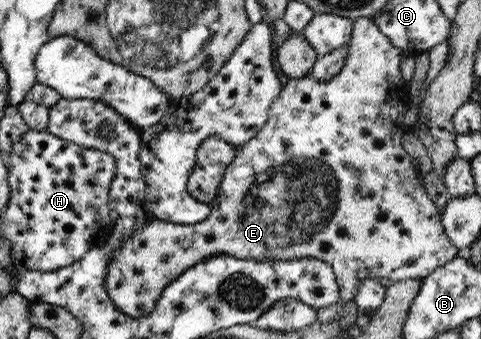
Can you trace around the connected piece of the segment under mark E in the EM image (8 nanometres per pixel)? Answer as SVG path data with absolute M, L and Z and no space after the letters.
M357 18L354 20L351 39L347 45L348 56L345 65L335 77L330 80L318 80L309 73L300 77L300 79L291 78L285 83L284 89L281 90L281 93L269 108L267 123L259 130L257 136L250 139L243 148L236 152L233 162L227 167L223 180L218 187L215 200L210 205L211 213L203 221L193 225L181 225L150 216L143 225L140 225L129 236L129 239L125 240L124 244L118 247L116 252L112 253L109 262L109 273L105 277L104 284L116 308L129 317L147 317L156 306L157 299L161 297L162 291L171 281L187 272L193 265L197 265L197 262L202 259L217 254L229 254L230 256L257 261L265 258L268 260L294 260L304 257L320 259L328 263L335 272L335 280L337 280L337 285L340 287L340 303L354 300L357 288L365 278L376 280L387 278L392 283L418 278L423 281L435 269L462 254L446 234L442 219L439 217L439 209L429 199L428 191L424 188L424 181L417 168L413 166L411 157L403 148L403 143L401 143L403 136L410 129L404 122L404 117L412 104L413 96L409 93L408 82L403 80L401 76L401 67L399 66L405 54L389 41L389 37L379 29L379 26L371 18Z

